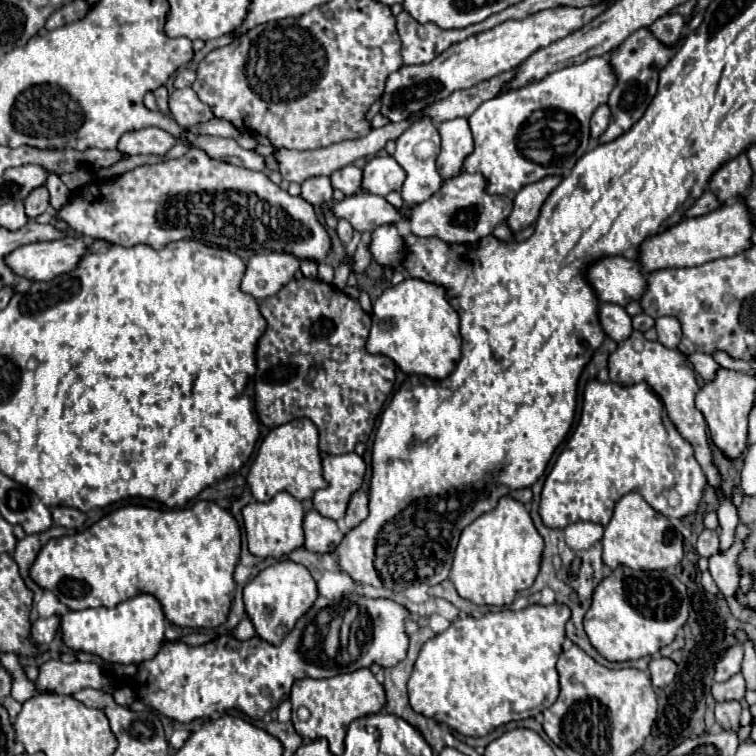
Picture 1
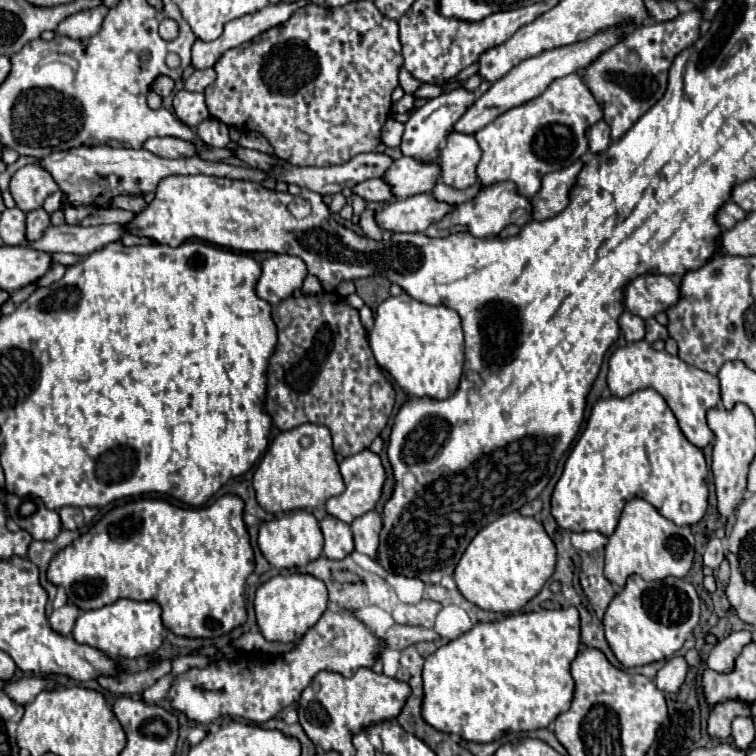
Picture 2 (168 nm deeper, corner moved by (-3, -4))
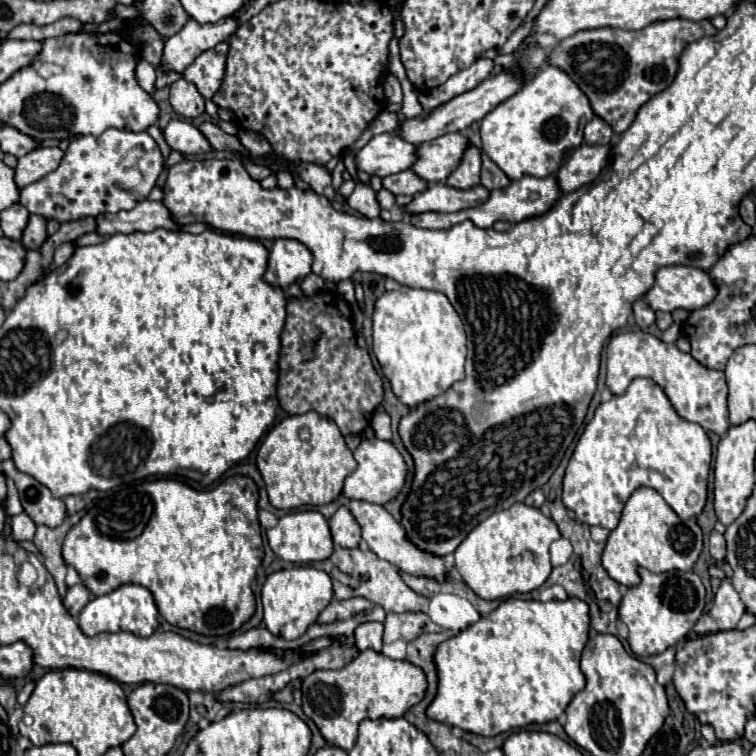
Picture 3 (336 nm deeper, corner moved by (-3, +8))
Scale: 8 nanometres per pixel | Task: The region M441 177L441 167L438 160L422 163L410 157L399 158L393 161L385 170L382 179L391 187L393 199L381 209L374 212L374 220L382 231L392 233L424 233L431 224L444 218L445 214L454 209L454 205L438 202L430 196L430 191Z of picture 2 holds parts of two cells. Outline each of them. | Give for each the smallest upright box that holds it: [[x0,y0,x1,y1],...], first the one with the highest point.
[[382,155,440,199],[374,193,454,233]]

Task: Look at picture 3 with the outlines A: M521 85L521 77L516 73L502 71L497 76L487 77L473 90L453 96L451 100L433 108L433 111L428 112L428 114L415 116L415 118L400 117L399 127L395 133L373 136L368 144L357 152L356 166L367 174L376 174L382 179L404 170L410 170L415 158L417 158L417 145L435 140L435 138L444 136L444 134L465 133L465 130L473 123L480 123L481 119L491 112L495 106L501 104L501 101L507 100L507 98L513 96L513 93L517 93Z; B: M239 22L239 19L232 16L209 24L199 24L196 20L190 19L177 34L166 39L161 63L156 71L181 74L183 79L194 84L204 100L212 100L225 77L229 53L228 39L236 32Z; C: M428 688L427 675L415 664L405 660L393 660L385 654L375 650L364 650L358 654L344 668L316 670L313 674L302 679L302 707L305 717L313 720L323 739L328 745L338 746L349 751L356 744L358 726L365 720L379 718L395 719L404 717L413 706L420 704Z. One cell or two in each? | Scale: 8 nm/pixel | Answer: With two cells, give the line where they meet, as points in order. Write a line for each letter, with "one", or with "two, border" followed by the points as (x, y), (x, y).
A: two, border (395, 132), (402, 139), (416, 145)
B: two, border (227, 39), (222, 39), (213, 47), (205, 49), (182, 74)
C: one

